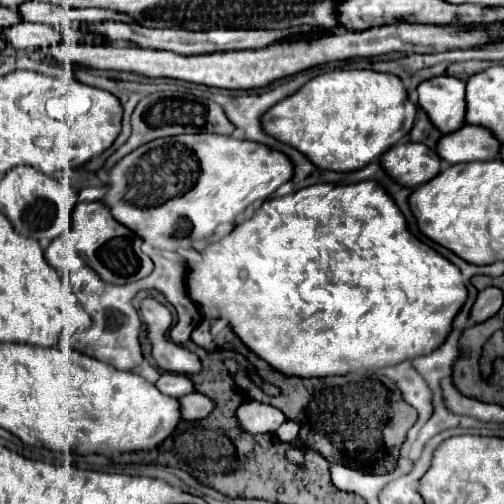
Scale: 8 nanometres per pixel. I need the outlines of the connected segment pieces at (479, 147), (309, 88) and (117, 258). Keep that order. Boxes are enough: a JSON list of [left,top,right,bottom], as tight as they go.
[[438,125,500,163],[262,69,418,173],[66,201,154,285]]

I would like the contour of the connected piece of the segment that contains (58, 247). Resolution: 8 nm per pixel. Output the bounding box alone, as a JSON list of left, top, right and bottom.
[44,239,84,275]

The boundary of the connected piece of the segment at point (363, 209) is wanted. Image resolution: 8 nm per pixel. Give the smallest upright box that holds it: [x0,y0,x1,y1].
[188,181,468,377]

